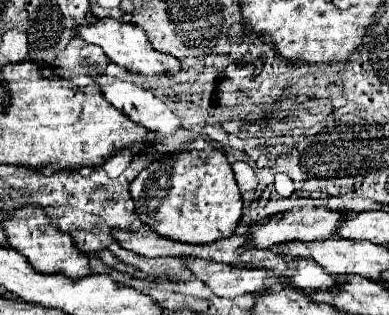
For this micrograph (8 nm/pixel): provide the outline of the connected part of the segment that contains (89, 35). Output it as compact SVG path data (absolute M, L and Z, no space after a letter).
M103 18L103 20L91 22L89 26L81 26L81 30L77 30L77 36L81 36L89 44L101 46L103 52L111 58L111 62L123 66L125 70L129 70L133 74L143 74L143 76L171 74L171 76L175 76L181 72L181 62L171 54L153 50L143 28L139 28L135 24L127 24L123 20L113 20L113 18Z

